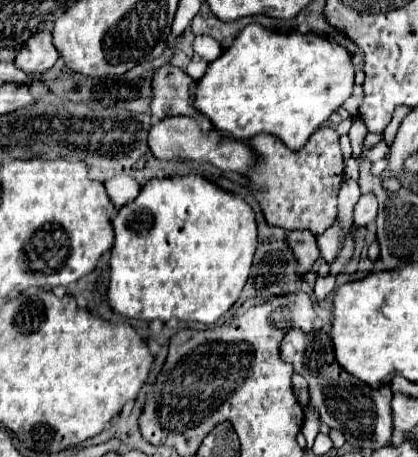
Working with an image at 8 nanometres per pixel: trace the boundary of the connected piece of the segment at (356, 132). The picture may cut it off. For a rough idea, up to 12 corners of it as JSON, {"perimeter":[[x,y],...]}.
{"perimeter":[[355,118],[349,131],[353,157],[363,151],[368,130]]}

